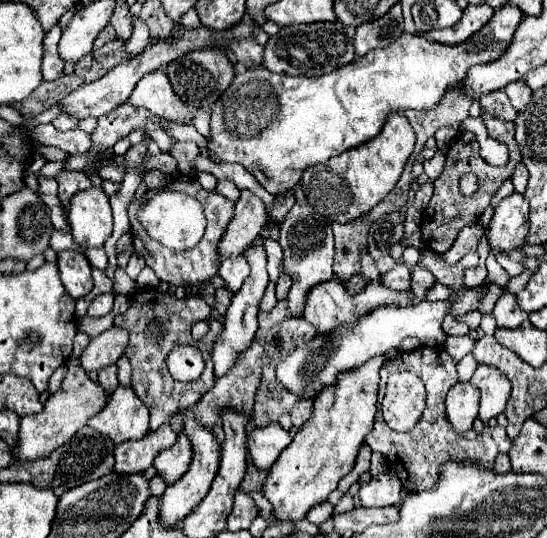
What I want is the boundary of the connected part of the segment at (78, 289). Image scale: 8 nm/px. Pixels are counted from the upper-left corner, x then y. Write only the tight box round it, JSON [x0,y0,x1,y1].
[57,250,93,298]

